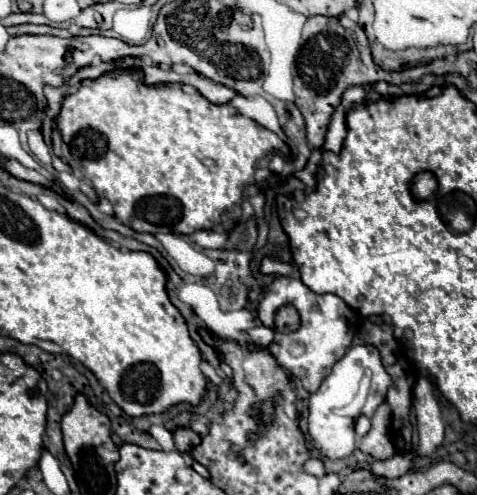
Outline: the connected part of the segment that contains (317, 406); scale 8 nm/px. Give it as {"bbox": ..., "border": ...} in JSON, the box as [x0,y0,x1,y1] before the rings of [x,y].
{"bbox":[308,345,392,459],"border":[[[356,345],[348,349],[348,353],[340,361],[336,361],[332,373],[324,379],[318,391],[310,395],[308,433],[316,449],[320,449],[320,453],[330,459],[348,457],[356,449],[356,417],[362,413],[372,417],[378,405],[384,403],[390,385],[392,377],[386,373],[380,361],[380,353],[374,345]]]}

